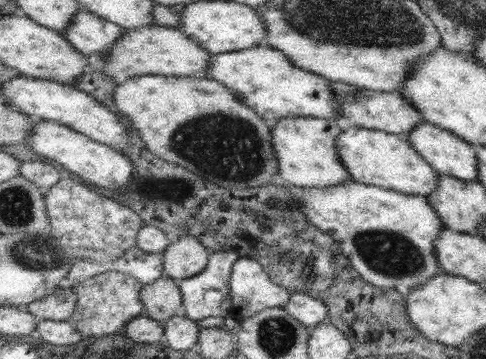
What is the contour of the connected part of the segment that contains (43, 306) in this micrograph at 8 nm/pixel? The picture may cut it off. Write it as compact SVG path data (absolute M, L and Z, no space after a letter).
M57 288L53 294L28 304L23 310L47 318L47 320L69 320L76 312L78 296L72 288Z

